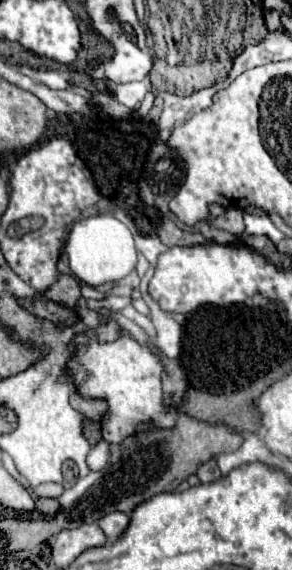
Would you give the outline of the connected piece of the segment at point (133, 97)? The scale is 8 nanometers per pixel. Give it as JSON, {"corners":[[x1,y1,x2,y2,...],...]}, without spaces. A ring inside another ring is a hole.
{"corners":[[145,80,145,82,123,84,121,88,117,88,117,98,119,98,125,106,129,106,131,110,137,110,137,108,141,106,141,100,143,100,147,88,149,88,147,80],[119,94,121,94,121,96,119,96]]}

